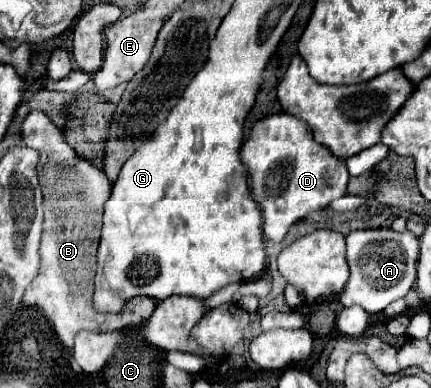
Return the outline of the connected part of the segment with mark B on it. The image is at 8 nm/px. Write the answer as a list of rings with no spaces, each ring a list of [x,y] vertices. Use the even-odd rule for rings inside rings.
[[[30,112],[22,124],[22,138],[24,144],[40,152],[40,162],[38,162],[38,178],[42,184],[42,194],[44,194],[44,232],[42,232],[42,242],[40,242],[40,272],[38,276],[30,282],[24,294],[24,304],[36,306],[44,312],[44,316],[52,322],[60,342],[66,348],[74,346],[74,336],[80,330],[88,332],[112,332],[112,330],[122,330],[128,326],[138,326],[140,322],[146,322],[154,310],[156,302],[152,298],[136,298],[136,302],[128,302],[124,306],[122,314],[96,314],[92,310],[92,286],[94,286],[94,272],[96,272],[96,246],[100,240],[100,226],[102,226],[102,208],[104,202],[110,198],[110,182],[98,170],[92,166],[88,160],[82,160],[76,156],[76,152],[70,148],[70,144],[64,142],[62,132],[42,114],[42,112]]]

